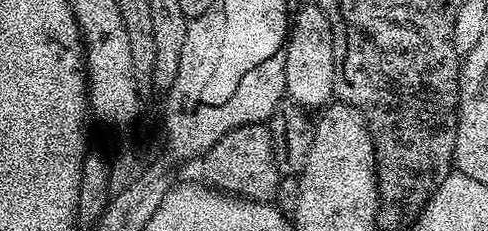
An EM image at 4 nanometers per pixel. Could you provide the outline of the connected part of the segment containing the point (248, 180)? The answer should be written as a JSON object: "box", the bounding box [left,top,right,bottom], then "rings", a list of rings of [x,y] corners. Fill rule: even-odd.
{"box":[200,123,280,202],"rings":[[[265,123],[240,126],[224,134],[224,138],[220,138],[220,142],[216,142],[216,146],[212,146],[201,157],[200,164],[206,175],[205,183],[227,194],[259,202],[270,202],[277,197],[280,173],[276,166],[270,130]]]}

